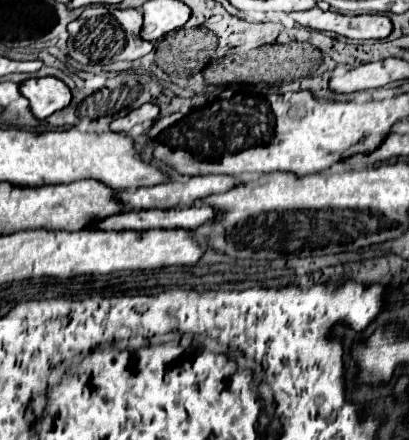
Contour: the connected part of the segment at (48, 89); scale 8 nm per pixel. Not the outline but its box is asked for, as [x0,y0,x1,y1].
[20,78,72,120]

